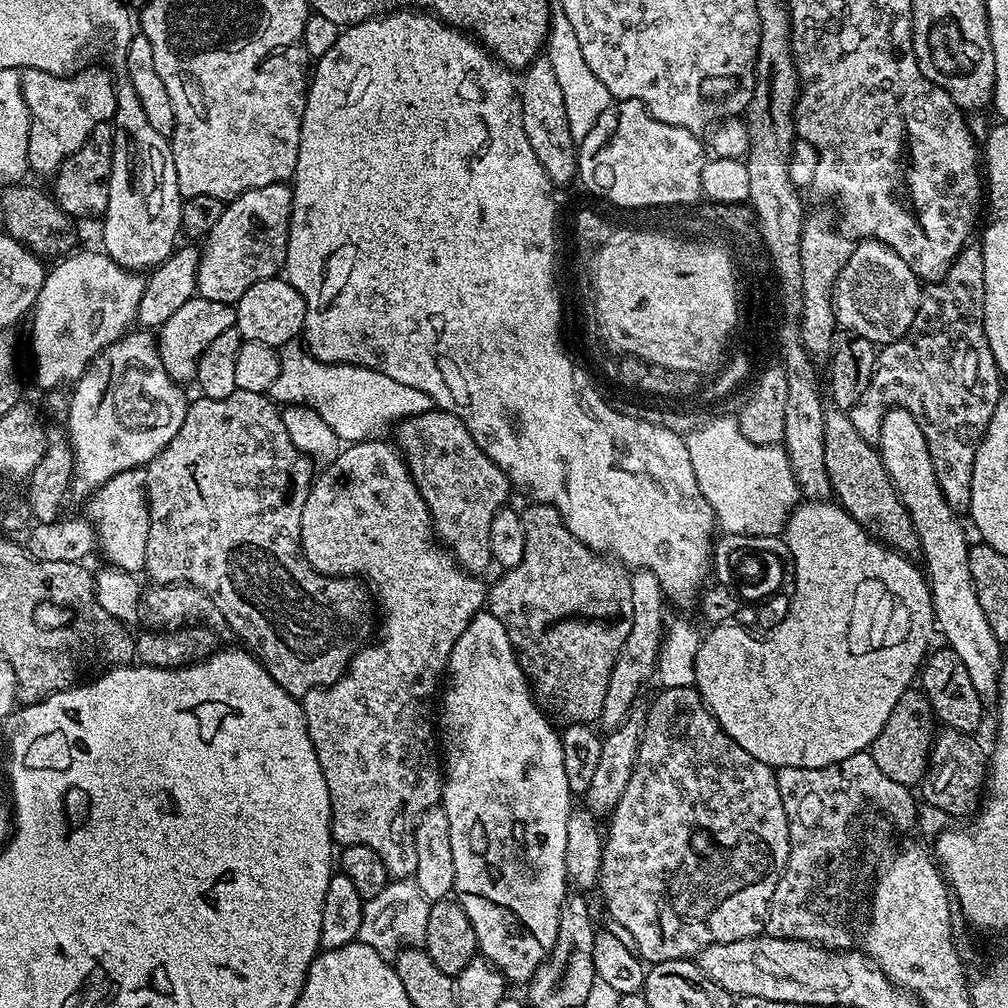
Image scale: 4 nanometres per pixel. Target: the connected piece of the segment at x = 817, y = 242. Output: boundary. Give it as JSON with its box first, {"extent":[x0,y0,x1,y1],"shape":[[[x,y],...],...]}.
{"extent":[800,212,853,358],"shape":[[[816,212],[807,217],[800,239],[800,257],[802,258],[802,305],[800,308],[800,341],[812,358],[831,353],[832,337],[838,331],[836,322],[836,307],[832,304],[832,289],[836,279],[850,258],[853,241],[839,236],[832,220],[824,212]]]}

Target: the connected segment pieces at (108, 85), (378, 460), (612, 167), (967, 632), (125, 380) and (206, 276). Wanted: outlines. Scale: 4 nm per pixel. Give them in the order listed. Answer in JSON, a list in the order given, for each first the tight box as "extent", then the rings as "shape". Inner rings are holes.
[{"extent":[20,66,116,177],"shape":[[[84,66],[67,78],[55,76],[42,70],[25,68],[20,72],[22,98],[32,115],[32,125],[28,135],[28,167],[33,173],[51,177],[60,169],[60,164],[70,154],[74,154],[88,140],[88,135],[100,124],[108,124],[116,115],[116,85],[114,76],[107,67]]]},{"extent":[300,438,490,880],"shape":[[[380,438],[349,443],[339,453],[339,456],[325,467],[328,469],[321,476],[319,473],[313,479],[312,489],[308,491],[306,498],[306,506],[302,506],[300,549],[303,550],[304,557],[310,562],[312,568],[316,572],[323,572],[325,576],[345,578],[363,578],[362,576],[365,576],[368,579],[366,584],[371,595],[375,597],[378,604],[378,599],[380,599],[380,604],[384,607],[384,625],[380,628],[384,637],[377,644],[370,645],[369,648],[361,647],[353,656],[352,663],[342,679],[335,680],[325,688],[310,690],[303,696],[302,703],[310,740],[314,742],[314,750],[318,754],[318,762],[322,766],[322,774],[326,778],[326,790],[330,790],[333,841],[340,846],[345,844],[370,846],[370,850],[374,850],[378,854],[378,858],[382,858],[382,866],[386,866],[392,880],[406,880],[415,877],[418,866],[418,850],[416,849],[413,822],[419,820],[423,812],[435,808],[441,803],[440,795],[444,789],[442,756],[438,751],[438,724],[434,719],[434,701],[437,699],[442,677],[448,671],[448,659],[454,650],[454,642],[462,634],[462,630],[466,630],[466,626],[474,619],[477,612],[485,607],[490,588],[487,583],[484,585],[480,581],[483,579],[479,575],[459,567],[451,551],[437,543],[432,527],[432,512],[426,506],[426,502],[410,474],[408,463],[400,455],[395,443],[387,444],[384,440],[376,439]]]},{"extent":[576,100,706,208],"shape":[[[616,100],[609,108],[602,110],[598,122],[594,122],[594,126],[590,126],[586,138],[578,141],[576,166],[578,169],[579,183],[584,183],[594,195],[605,196],[610,203],[617,204],[620,208],[660,208],[663,204],[694,203],[693,205],[695,205],[702,196],[702,170],[704,169],[706,159],[706,148],[705,145],[704,148],[700,145],[700,139],[701,137],[697,133],[691,132],[690,130],[679,128],[678,126],[670,126],[666,122],[658,122],[658,118],[650,115],[642,102],[638,102],[637,100]]]},{"extent":[878,407,1006,701],"shape":[[[894,407],[884,416],[880,427],[878,451],[886,474],[896,487],[901,502],[906,506],[914,522],[914,530],[920,539],[919,553],[924,556],[922,568],[928,577],[932,591],[932,609],[936,615],[935,627],[945,636],[947,647],[962,658],[978,690],[978,698],[995,701],[1000,695],[1000,671],[1006,663],[1001,640],[990,630],[982,606],[978,606],[978,594],[974,590],[974,578],[970,578],[970,539],[960,525],[957,509],[946,502],[936,477],[936,467],[924,437],[924,425],[905,408]]]},{"extent":[66,330,190,497],"shape":[[[129,330],[123,336],[113,342],[110,346],[106,346],[102,351],[88,363],[88,369],[80,375],[80,379],[76,381],[71,389],[70,395],[67,397],[66,417],[68,416],[68,433],[66,439],[73,450],[73,462],[75,469],[73,470],[71,495],[74,497],[83,497],[85,494],[91,493],[93,490],[99,489],[114,474],[122,474],[131,468],[144,468],[148,463],[157,456],[170,442],[170,438],[174,438],[174,434],[182,428],[182,422],[188,413],[190,403],[189,397],[184,397],[185,390],[179,383],[172,380],[170,374],[166,372],[166,368],[162,364],[162,358],[159,357],[157,348],[157,337],[148,330]]]},{"extent":[196,183,292,305],"shape":[[[287,183],[258,186],[227,201],[222,218],[202,240],[196,275],[198,296],[216,304],[235,305],[254,282],[279,277],[286,258],[291,213],[292,190]]]}]

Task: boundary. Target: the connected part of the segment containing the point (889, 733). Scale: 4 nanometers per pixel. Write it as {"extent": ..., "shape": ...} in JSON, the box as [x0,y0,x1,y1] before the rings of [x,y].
{"extent":[870,691,938,786],"shape":[[[923,691],[904,692],[902,698],[898,698],[898,706],[890,710],[886,726],[882,726],[878,738],[874,738],[872,743],[870,751],[874,762],[878,762],[878,770],[882,770],[882,774],[886,774],[886,778],[894,782],[916,786],[921,779],[921,783],[930,772],[930,757],[934,752],[934,737],[937,732],[938,721]]]}

